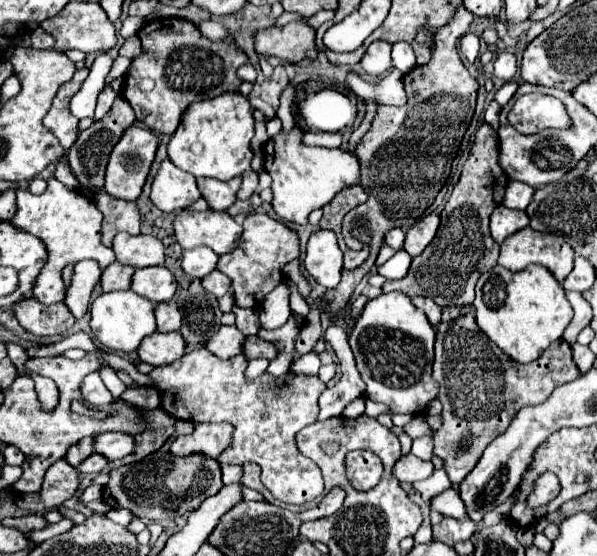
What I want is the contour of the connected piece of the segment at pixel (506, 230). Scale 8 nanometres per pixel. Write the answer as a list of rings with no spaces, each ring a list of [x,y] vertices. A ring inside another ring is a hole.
[[[497,206],[491,214],[491,236],[497,244],[515,234],[517,230],[529,226],[529,216],[523,210],[511,210],[505,206]]]

